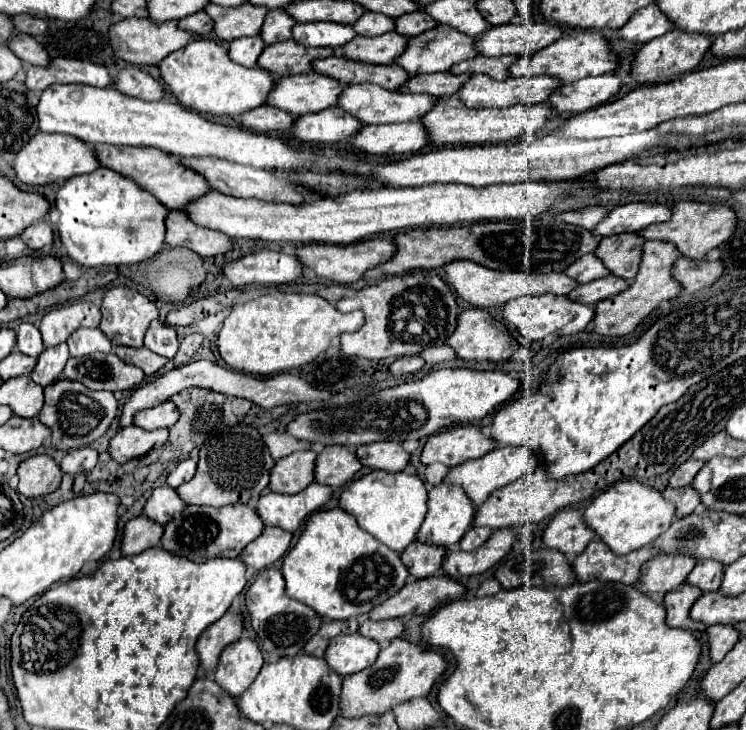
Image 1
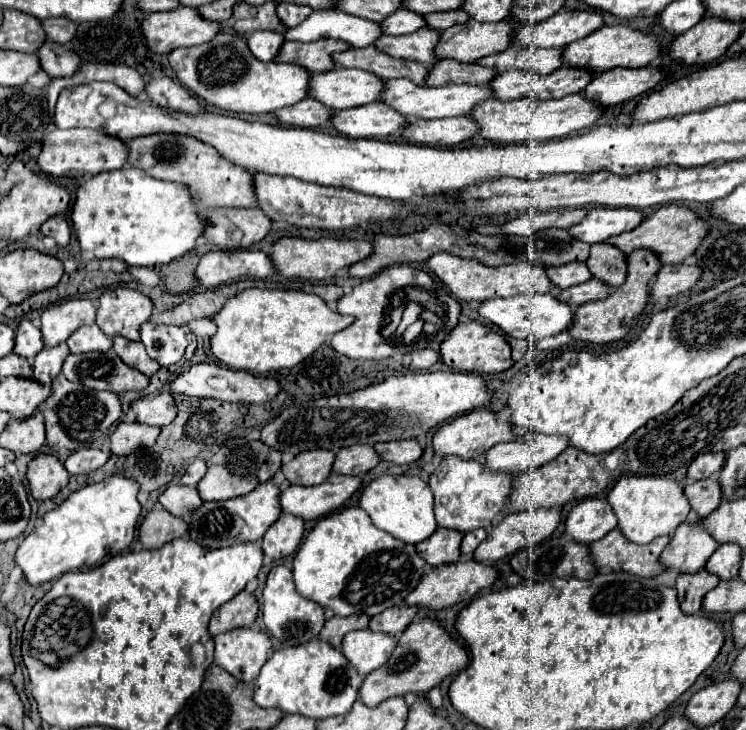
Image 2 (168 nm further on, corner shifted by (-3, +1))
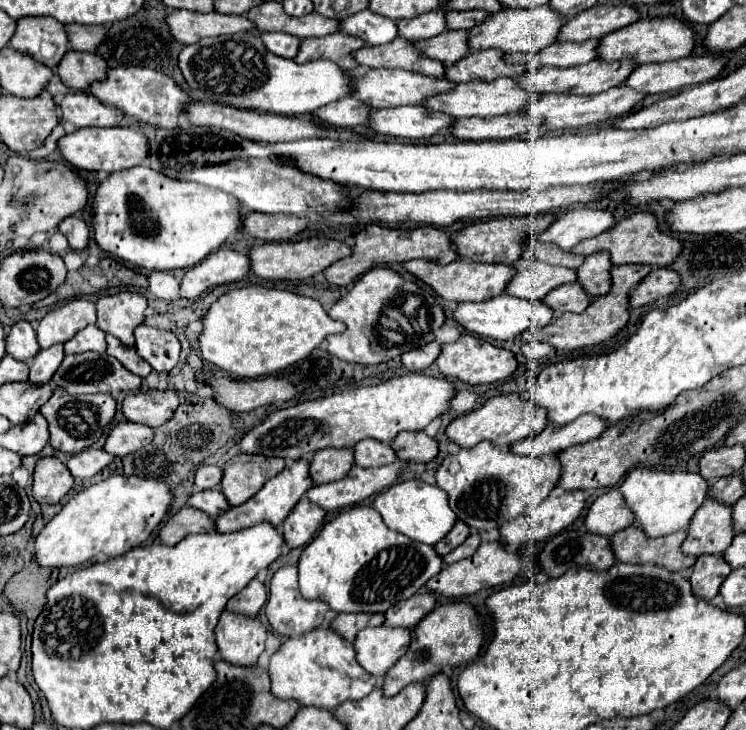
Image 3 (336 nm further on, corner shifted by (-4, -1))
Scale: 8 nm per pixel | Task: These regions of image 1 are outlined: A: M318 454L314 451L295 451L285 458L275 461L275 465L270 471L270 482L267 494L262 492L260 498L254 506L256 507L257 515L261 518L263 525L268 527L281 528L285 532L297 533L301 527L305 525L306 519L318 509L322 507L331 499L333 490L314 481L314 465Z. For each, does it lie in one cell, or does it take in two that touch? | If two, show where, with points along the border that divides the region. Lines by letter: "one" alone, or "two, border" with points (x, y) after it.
A: two, border (314, 481), (296, 493), (287, 494), (269, 491)

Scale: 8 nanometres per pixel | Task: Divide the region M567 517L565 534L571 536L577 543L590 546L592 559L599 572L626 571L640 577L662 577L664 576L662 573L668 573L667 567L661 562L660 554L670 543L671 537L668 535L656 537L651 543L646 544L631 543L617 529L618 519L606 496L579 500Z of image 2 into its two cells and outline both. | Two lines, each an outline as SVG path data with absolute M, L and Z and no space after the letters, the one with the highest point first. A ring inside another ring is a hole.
M603 495L579 500L567 517L565 534L589 546L618 526L614 510Z
M617 528L590 545L592 559L599 572L612 572L612 571L626 571L631 575L638 575L640 577L654 577L664 576L662 573L668 573L667 567L662 564L660 554L668 543L671 537L668 535L656 537L651 543L636 544L631 543L630 540L625 539L622 532Z

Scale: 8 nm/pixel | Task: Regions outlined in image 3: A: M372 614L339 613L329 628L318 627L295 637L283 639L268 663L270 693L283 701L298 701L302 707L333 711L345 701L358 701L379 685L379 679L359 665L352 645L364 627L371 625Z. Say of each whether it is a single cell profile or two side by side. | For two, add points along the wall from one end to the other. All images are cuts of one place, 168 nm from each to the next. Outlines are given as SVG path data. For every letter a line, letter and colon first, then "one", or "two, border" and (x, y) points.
A: two, border (329, 628), (340, 636), (351, 644)

